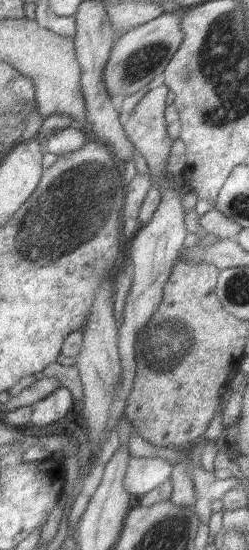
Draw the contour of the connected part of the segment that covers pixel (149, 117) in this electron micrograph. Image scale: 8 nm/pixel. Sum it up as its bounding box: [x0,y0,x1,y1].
[122,86,172,176]

